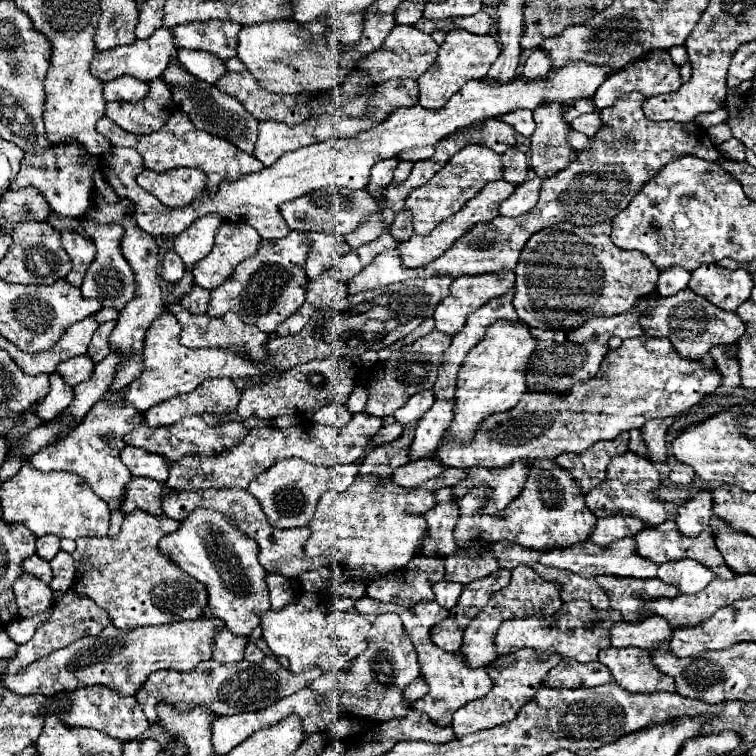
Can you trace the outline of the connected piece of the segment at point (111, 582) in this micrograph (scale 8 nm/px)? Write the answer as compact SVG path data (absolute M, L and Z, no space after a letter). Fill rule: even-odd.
M133 510L125 516L117 536L77 538L77 548L71 554L75 562L73 590L105 608L117 628L199 618L201 610L207 606L207 590L195 578L171 564L157 548L159 540L177 528L179 522L167 516L151 516L149 512Z

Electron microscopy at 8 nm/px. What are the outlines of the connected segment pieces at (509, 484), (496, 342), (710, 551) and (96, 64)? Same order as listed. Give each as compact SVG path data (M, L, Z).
M513 460L507 468L469 468L467 476L453 486L453 498L459 500L463 494L477 486L487 486L487 504L483 514L495 514L505 510L523 490L523 484L529 476L533 460Z
M523 322L515 324L493 324L487 328L487 336L471 348L471 352L463 358L463 364L457 374L457 390L455 390L455 414L445 430L443 438L437 444L437 450L445 446L449 440L455 440L459 444L467 444L473 440L477 426L497 414L497 412L507 412L511 410L521 396L525 394L525 370L527 370L527 360L531 352L535 350L537 340L531 336L529 328Z
M667 520L653 528L645 528L643 532L639 532L639 536L635 536L635 540L639 544L639 554L655 564L663 564L667 560L695 558L703 566L721 574L721 578L725 580L737 576L731 570L727 570L719 550L711 548L709 536L705 534L697 538L679 536L679 530L675 528L673 520Z
M159 28L145 40L135 40L127 46L117 46L117 48L111 48L105 52L97 52L91 60L91 74L95 78L99 78L101 82L111 82L119 76L133 76L137 80L151 82L163 74L163 70L167 68L167 64L175 56L175 52L177 52L177 48L171 40L171 32L167 28Z

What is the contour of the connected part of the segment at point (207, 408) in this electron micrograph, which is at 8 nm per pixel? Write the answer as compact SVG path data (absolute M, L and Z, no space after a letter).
M229 378L205 380L191 394L173 396L171 400L149 408L143 416L151 428L171 426L187 416L199 416L203 412L221 418L225 414L233 414L241 400L239 388Z

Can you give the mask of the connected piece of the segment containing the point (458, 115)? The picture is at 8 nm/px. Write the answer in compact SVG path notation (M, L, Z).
M567 64L567 68L559 68L553 72L553 76L547 80L515 80L515 84L503 84L499 88L491 88L487 80L469 80L451 100L447 102L445 108L427 112L421 106L415 108L397 108L389 120L383 124L377 124L369 132L361 132L355 138L335 138L311 146L303 146L295 152L283 154L273 166L263 168L255 174L241 176L235 182L227 182L219 186L217 196L207 196L205 192L199 196L199 200L187 208L177 208L169 210L159 204L155 196L151 196L147 190L143 190L137 184L139 172L145 168L143 158L139 156L137 150L133 148L117 148L111 146L107 154L99 158L99 170L103 172L105 180L113 184L115 192L119 196L125 196L135 202L135 220L141 230L145 230L151 236L177 236L183 232L191 222L205 214L219 214L227 222L243 222L253 226L261 238L283 238L289 234L289 226L283 220L279 212L279 204L289 202L293 198L299 198L307 192L325 188L325 186L347 186L347 188L365 188L369 180L369 170L373 164L385 158L395 158L401 150L415 148L415 146L433 146L441 138L457 132L459 128L467 128L477 120L483 118L493 118L505 112L513 112L519 108L529 108L535 110L539 104L547 100L559 100L559 102L569 102L577 98L591 98L599 84L607 78L607 68L599 68L593 64Z

